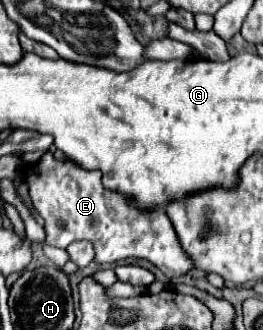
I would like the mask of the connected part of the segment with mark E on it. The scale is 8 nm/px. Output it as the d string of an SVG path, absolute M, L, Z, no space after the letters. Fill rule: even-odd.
M47 151L35 165L23 171L23 177L29 187L33 209L45 219L47 245L65 249L69 243L85 239L93 243L93 261L99 265L137 257L151 261L169 279L193 269L191 259L179 247L175 229L165 211L157 209L157 213L141 213L139 209L129 209L129 205L125 205L117 193L103 187L101 173L83 169L73 161L61 163ZM57 221L63 221L65 227L59 229Z

